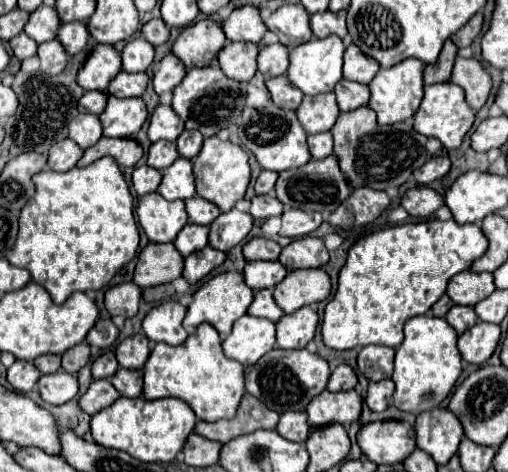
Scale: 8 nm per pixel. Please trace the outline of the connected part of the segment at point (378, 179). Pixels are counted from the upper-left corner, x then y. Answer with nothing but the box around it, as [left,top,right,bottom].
[330,107,430,187]

